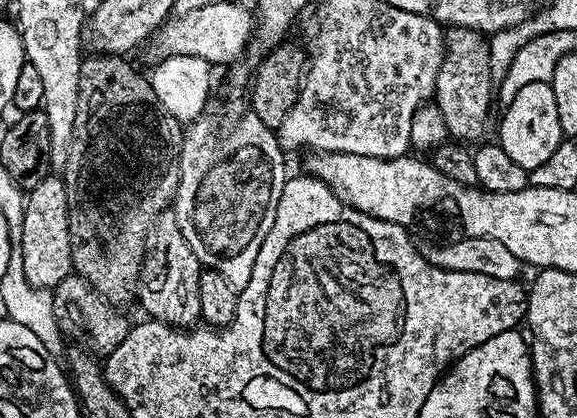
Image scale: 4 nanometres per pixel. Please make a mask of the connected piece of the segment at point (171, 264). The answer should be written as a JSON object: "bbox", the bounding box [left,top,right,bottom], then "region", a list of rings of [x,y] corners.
{"bbox":[139,210,203,330],"region":[[[166,210],[158,216],[149,234],[145,250],[145,261],[141,267],[139,301],[145,307],[144,315],[182,330],[196,325],[201,320],[199,310],[199,278],[203,266],[195,258],[187,238],[179,230],[179,222],[172,211]]]}

